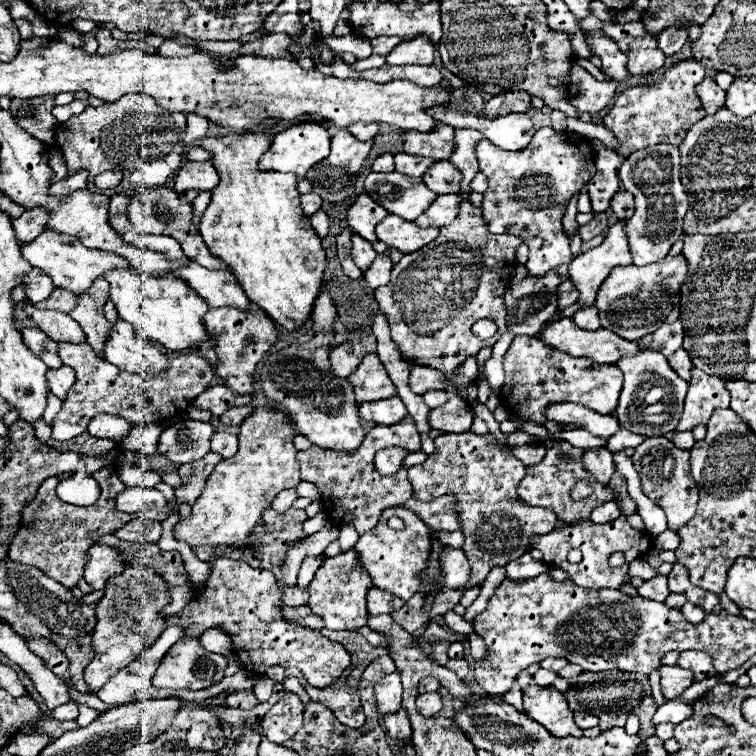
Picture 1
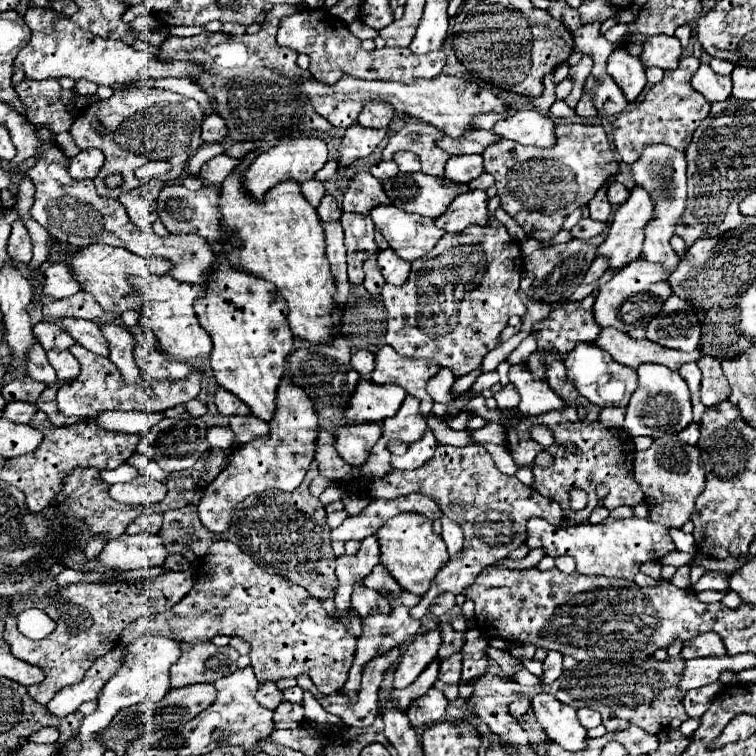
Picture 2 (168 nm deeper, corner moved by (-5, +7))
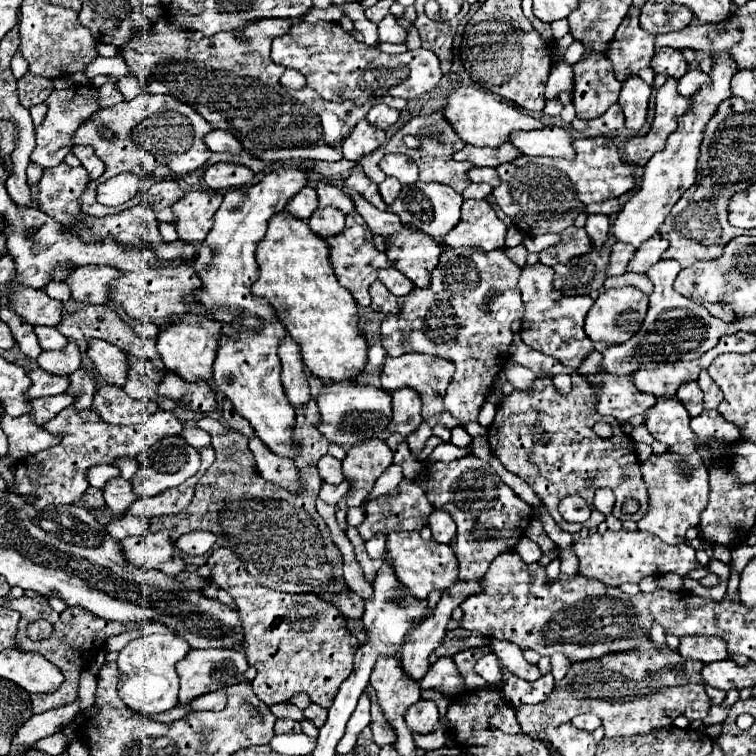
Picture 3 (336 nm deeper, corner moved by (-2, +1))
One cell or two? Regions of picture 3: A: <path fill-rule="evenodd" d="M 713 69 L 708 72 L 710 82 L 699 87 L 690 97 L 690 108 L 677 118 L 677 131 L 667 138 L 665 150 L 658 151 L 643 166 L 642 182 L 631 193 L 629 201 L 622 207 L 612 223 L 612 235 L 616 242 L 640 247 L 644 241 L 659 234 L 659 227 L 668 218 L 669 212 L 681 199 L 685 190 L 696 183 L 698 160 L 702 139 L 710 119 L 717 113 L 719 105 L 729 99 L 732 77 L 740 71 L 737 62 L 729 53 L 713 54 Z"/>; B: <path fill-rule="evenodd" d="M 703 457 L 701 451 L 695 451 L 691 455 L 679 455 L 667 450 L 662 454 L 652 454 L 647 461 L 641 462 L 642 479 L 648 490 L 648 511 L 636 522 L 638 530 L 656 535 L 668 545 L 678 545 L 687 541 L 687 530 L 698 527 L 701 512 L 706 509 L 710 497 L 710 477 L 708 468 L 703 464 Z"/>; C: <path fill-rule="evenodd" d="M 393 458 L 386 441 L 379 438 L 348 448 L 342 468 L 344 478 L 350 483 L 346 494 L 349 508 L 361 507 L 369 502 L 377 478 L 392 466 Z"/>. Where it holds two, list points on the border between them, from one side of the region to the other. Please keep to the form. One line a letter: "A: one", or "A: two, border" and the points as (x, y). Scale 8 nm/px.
A: one
B: one
C: one

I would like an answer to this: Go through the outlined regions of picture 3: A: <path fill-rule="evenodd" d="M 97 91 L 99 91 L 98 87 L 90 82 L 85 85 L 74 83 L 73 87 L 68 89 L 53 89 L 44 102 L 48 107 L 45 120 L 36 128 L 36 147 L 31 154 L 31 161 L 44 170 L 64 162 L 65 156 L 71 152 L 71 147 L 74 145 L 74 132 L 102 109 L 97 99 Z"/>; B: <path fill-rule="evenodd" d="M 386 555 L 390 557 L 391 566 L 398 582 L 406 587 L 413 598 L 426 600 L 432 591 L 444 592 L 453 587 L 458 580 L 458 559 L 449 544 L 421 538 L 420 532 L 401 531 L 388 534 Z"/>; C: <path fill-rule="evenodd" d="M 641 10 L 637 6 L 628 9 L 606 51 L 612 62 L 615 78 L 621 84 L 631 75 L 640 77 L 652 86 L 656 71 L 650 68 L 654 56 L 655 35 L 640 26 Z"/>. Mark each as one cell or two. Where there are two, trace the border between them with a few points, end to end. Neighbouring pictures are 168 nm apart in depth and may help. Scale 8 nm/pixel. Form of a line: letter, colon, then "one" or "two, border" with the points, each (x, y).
A: one
B: one
C: one

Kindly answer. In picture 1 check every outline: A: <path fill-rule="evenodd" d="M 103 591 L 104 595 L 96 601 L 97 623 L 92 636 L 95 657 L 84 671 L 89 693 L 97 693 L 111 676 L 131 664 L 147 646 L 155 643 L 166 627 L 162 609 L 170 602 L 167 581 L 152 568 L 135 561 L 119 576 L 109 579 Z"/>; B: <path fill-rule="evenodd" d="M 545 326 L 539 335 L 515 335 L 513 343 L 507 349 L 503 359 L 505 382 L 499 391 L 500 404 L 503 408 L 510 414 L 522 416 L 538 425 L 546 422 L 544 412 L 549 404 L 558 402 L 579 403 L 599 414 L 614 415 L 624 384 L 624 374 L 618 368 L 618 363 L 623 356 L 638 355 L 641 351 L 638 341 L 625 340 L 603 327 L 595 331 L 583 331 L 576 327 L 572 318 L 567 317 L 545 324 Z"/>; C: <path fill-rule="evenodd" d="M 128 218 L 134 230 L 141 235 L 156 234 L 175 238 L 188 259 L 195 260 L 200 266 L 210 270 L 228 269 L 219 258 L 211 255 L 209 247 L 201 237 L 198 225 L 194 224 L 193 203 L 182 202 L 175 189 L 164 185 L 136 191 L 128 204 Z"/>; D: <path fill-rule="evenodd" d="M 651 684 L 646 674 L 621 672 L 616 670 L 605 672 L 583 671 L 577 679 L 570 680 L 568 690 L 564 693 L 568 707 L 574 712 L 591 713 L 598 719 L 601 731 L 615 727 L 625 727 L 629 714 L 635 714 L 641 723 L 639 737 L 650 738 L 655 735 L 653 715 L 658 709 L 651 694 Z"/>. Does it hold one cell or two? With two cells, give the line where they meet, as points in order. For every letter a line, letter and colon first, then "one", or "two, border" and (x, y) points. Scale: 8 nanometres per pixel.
A: one
B: two, border (539, 335), (545, 343), (560, 351), (589, 357), (598, 364), (617, 365)
C: one
D: one

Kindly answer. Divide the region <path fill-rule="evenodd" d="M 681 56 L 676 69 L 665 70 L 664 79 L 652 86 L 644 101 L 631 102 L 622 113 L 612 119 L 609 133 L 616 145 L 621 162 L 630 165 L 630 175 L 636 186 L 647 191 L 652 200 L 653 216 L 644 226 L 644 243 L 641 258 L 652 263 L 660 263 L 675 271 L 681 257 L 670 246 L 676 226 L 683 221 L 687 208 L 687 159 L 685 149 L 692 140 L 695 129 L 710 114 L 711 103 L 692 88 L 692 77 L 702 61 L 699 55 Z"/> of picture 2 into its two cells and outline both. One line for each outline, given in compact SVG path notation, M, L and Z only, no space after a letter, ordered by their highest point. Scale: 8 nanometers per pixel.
M698 54L695 57L687 55L681 56L676 69L664 71L664 79L652 86L644 101L635 100L629 103L622 113L610 121L612 130L609 127L609 133L621 162L634 163L648 144L666 144L685 151L695 129L710 114L711 103L697 93L691 84L693 74L699 69L702 61Z
M648 144L640 158L630 165L630 175L636 186L647 191L652 200L653 216L644 226L644 243L641 258L652 263L660 263L675 271L681 257L670 246L670 239L675 235L676 226L683 221L683 213L687 208L687 159L685 151L672 148L666 144Z

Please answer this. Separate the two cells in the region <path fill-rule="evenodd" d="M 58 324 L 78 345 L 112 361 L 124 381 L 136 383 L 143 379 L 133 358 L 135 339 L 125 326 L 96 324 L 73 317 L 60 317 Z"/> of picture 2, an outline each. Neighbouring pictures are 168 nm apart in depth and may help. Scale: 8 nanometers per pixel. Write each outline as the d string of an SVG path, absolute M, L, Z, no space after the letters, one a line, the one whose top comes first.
M60 317L58 324L76 340L78 345L92 351L92 353L108 358L108 344L100 332L98 324L73 317Z
M98 324L100 332L108 344L108 360L116 365L122 379L130 383L140 382L143 379L140 369L134 362L133 347L135 339L131 331L119 324Z

